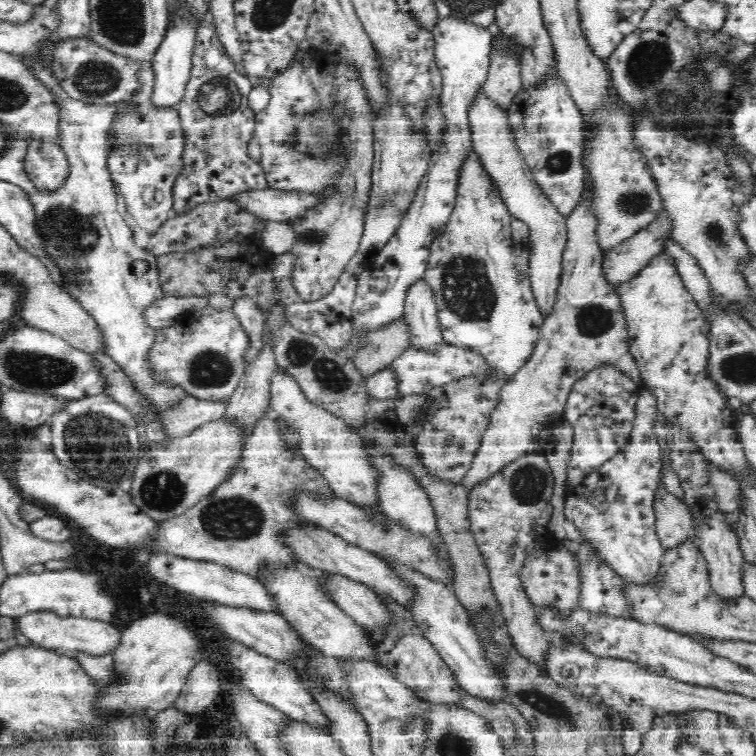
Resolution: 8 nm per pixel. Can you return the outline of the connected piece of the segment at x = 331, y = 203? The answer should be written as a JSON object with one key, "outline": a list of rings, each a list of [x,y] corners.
{"outline":[[[341,60],[337,66],[337,98],[345,102],[353,110],[355,117],[349,122],[347,146],[353,150],[349,165],[339,175],[330,194],[322,195],[304,210],[302,216],[284,220],[294,233],[294,242],[286,250],[292,255],[292,270],[289,282],[296,295],[303,301],[320,300],[338,284],[341,274],[345,272],[350,259],[358,252],[359,244],[365,229],[365,218],[372,188],[372,166],[375,150],[373,149],[372,115],[368,113],[368,103],[364,97],[364,89],[356,79],[354,69]]]}

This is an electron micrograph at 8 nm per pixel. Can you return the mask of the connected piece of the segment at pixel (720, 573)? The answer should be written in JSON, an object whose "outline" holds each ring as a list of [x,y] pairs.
{"outline":[[[710,517],[700,528],[699,549],[704,559],[706,559],[706,569],[708,569],[708,585],[718,596],[718,599],[726,603],[737,601],[746,596],[743,583],[746,561],[738,544],[736,533],[732,533],[720,517]]]}

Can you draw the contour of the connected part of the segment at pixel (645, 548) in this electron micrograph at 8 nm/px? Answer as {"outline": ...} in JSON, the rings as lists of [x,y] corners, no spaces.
{"outline":[[[642,386],[636,396],[637,408],[635,416],[635,429],[632,434],[632,442],[614,458],[604,463],[604,466],[596,472],[591,472],[575,486],[569,488],[565,500],[565,518],[573,520],[580,529],[581,536],[591,540],[598,546],[598,552],[606,562],[625,580],[636,586],[648,585],[648,587],[663,587],[665,570],[663,569],[663,558],[666,551],[662,548],[657,535],[657,514],[655,506],[655,494],[661,484],[660,450],[661,444],[656,433],[658,426],[657,416],[658,397],[650,393],[649,388]]]}

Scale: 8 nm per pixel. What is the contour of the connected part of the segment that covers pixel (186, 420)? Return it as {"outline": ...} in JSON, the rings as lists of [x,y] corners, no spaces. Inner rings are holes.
{"outline":[[[123,370],[123,374],[125,374],[125,378],[131,382],[131,386],[135,388],[135,392],[139,394],[139,398],[141,400],[139,401],[139,410],[134,413],[134,411],[130,411],[132,415],[132,419],[137,422],[137,425],[139,426],[150,426],[150,424],[159,424],[159,428],[161,428],[161,432],[165,435],[166,442],[172,442],[172,440],[178,440],[178,438],[186,438],[186,436],[190,436],[196,428],[199,428],[202,426],[202,424],[206,424],[209,422],[214,422],[220,419],[220,416],[224,414],[225,407],[227,406],[227,402],[210,402],[206,400],[199,400],[198,398],[195,398],[194,396],[190,395],[184,395],[182,399],[179,399],[178,401],[175,401],[174,403],[171,403],[170,405],[156,405],[146,393],[140,393],[138,391],[138,384],[136,384],[136,381],[130,377],[130,375],[126,375],[126,371]]]}

